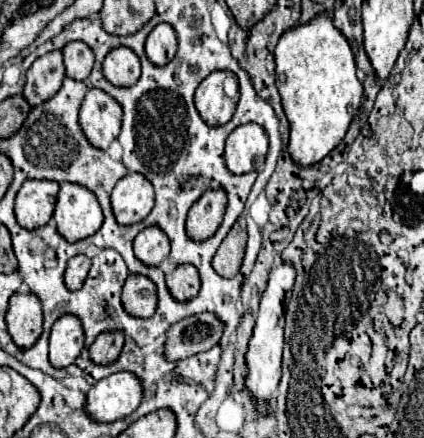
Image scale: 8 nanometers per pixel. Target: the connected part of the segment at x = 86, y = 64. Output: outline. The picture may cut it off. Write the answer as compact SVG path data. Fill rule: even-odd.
M73 41L63 47L63 63L69 79L87 79L93 69L93 59L93 51L81 41Z

